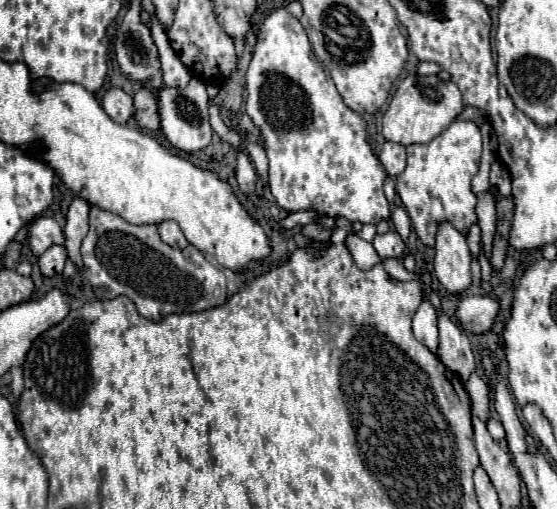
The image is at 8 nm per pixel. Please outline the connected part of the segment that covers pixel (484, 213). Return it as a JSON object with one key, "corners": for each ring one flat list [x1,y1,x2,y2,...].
{"corners":[[487,190,485,194,477,196,477,218,479,218,479,226,481,226,481,240,485,244,485,254,489,256,491,252,491,242,493,242,493,234,495,234,495,200,491,190]]}

